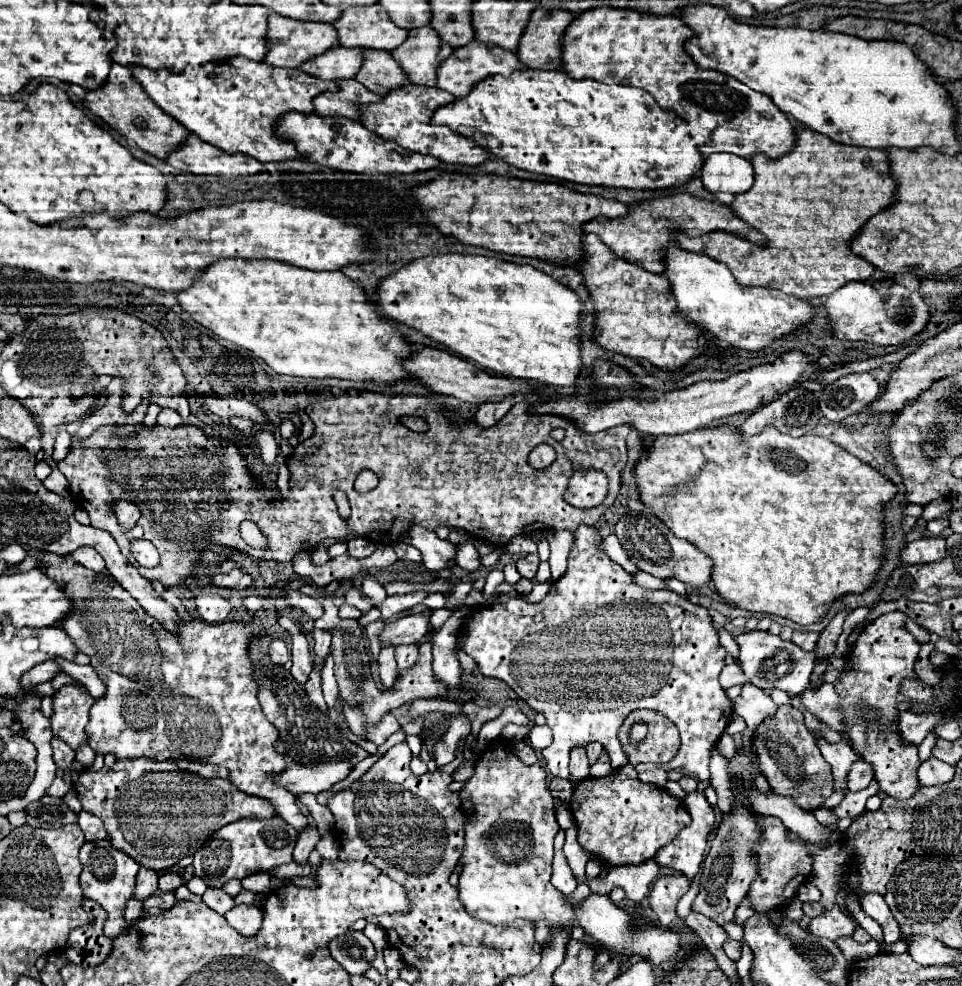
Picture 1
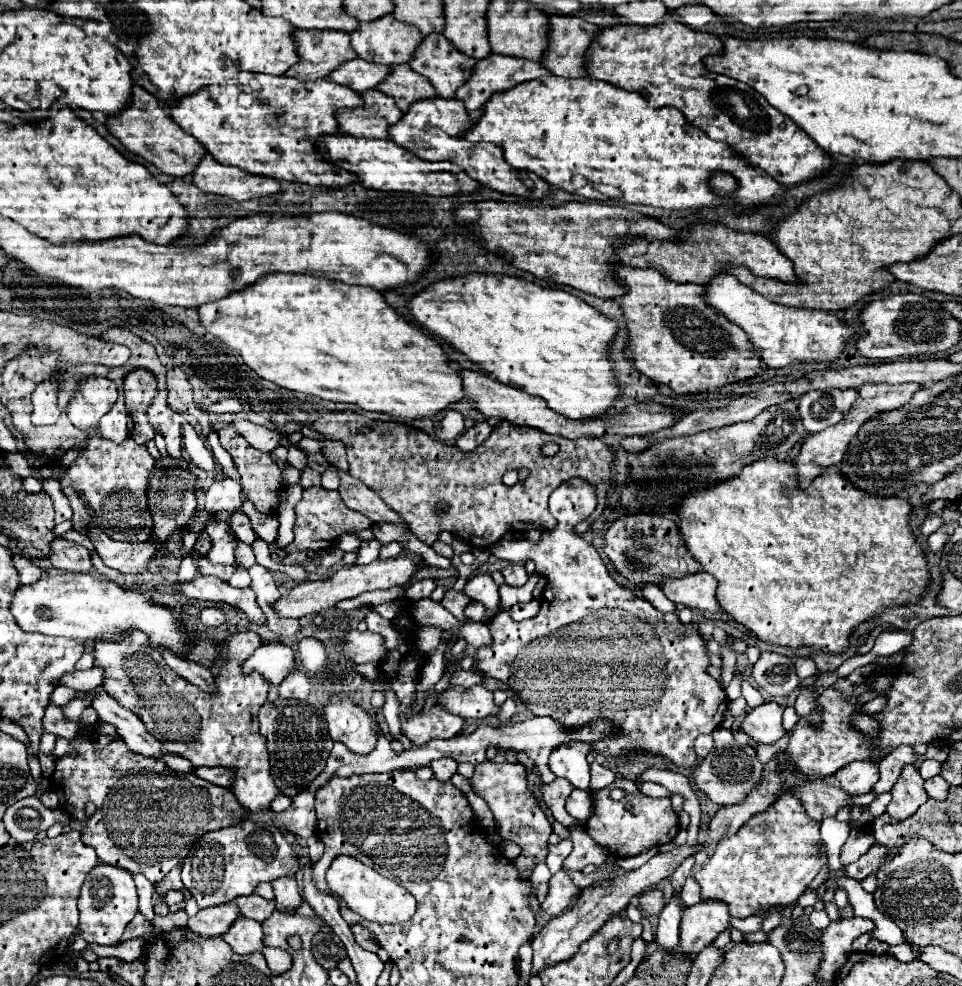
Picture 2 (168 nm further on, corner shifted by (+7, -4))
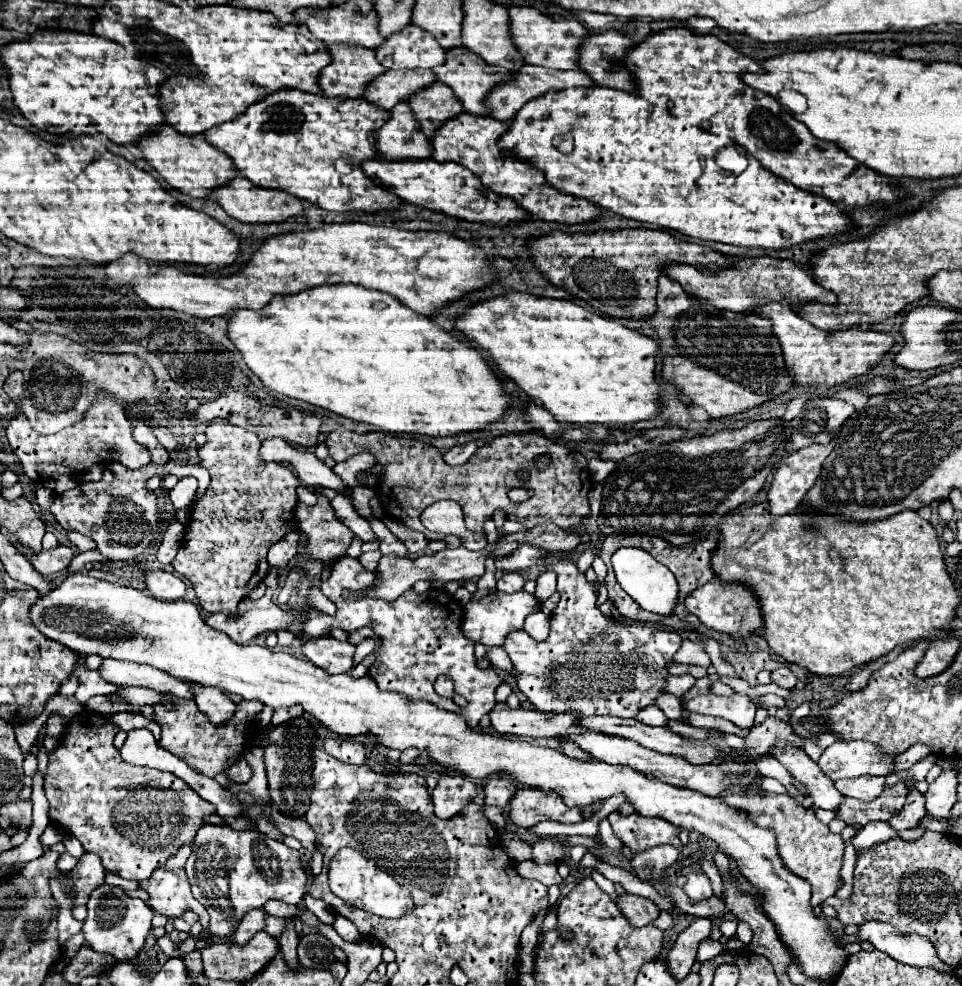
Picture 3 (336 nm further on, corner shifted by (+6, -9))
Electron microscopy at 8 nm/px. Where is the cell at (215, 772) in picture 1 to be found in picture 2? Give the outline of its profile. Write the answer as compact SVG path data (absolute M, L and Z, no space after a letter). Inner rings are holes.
M196 767L194 775L198 775L200 779L208 783L216 783L222 787L230 787L232 783L232 771L228 771L226 767Z

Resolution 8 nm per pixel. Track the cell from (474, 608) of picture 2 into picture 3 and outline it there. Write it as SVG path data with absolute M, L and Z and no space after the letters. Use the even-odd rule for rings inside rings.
M519 590L519 592L513 592L513 594L505 594L505 592L493 592L493 594L487 594L479 600L471 598L467 604L465 604L465 620L463 620L463 636L473 640L473 642L481 642L483 646L487 648L493 648L493 646L503 646L505 638L509 632L515 632L515 630L521 630L523 628L523 622L529 614L541 610L541 602L533 596L533 594L527 594L525 590ZM489 626L497 632L489 632Z

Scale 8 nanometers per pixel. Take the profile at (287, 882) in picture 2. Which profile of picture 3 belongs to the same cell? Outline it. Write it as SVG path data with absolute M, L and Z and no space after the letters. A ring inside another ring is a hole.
M289 918L285 920L287 922L287 928L283 932L283 936L279 938L279 944L281 944L281 952L283 952L283 958L285 962L289 964L291 970L297 970L297 944L299 944L299 938L297 938L297 932L295 932L295 920Z

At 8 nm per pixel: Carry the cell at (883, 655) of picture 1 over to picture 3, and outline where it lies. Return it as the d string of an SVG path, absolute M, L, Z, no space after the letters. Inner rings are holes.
M911 790L909 796L907 796L905 808L903 808L901 812L897 812L897 816L893 816L893 818L889 820L889 824L891 824L891 828L895 828L895 830L917 828L917 826L919 826L919 820L921 820L925 814L927 814L927 810L925 810L925 798L923 798L919 792Z

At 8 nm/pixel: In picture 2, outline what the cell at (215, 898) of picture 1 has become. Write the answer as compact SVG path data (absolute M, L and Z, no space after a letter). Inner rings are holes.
M224 903L216 907L200 909L194 917L190 917L188 927L200 935L224 935L232 921L240 915L236 903Z

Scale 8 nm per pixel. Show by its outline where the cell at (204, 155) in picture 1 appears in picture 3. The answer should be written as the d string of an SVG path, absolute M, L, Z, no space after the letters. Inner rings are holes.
M237 178L231 184L227 184L225 188L219 188L217 192L213 192L211 196L215 202L219 202L223 206L223 210L245 224L271 224L271 222L285 222L293 216L299 216L303 212L303 202L297 200L295 196L287 194L287 192L269 192L267 188L257 188L251 180L245 178Z

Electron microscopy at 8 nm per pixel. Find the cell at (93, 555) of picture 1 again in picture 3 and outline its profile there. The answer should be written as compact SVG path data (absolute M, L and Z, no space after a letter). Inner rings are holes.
M57 546L53 550L43 550L39 554L33 554L29 558L31 566L43 574L43 576L53 576L61 570L65 570L69 564L71 564L71 558L73 558L75 550L69 548L69 546Z

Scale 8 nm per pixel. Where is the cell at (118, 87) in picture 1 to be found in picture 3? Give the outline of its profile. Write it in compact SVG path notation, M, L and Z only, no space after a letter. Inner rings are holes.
M165 126L161 128L161 132L147 136L137 146L143 152L145 160L161 174L161 178L173 190L179 190L191 198L209 198L215 188L221 188L239 176L233 160L225 152L217 150L201 136L181 136L171 126Z

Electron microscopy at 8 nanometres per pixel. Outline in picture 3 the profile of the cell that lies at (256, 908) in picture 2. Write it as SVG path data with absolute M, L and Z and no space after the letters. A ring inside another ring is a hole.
M267 916L267 924L265 924L265 932L273 934L273 938L279 938L285 930L285 920L283 918L275 918L275 916Z

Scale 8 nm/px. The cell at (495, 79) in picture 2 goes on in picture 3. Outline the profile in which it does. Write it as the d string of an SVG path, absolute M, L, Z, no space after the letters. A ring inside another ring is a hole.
M525 64L517 72L517 80L513 80L513 84L501 84L501 88L497 88L497 90L493 90L493 94L489 94L489 108L493 108L493 118L511 122L529 100L539 98L539 96L547 94L549 90L565 90L565 88L573 88L573 86L595 86L595 82L581 70L555 70L555 68Z

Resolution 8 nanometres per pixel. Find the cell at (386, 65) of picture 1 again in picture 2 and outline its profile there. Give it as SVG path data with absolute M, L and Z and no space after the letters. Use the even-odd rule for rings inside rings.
M392 65L388 77L376 89L390 95L402 111L406 111L416 99L436 97L436 91L430 87L428 79L422 79L422 75L414 73L408 65Z

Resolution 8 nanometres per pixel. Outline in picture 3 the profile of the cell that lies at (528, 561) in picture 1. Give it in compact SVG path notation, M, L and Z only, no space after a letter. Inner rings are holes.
M505 572L499 580L497 580L497 590L501 592L519 592L523 588L525 580L521 574L517 572Z

